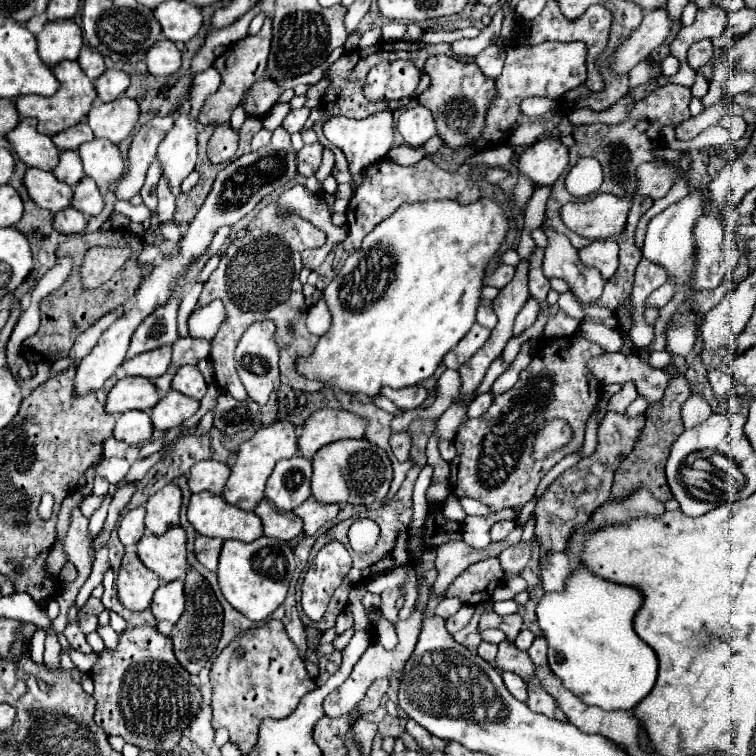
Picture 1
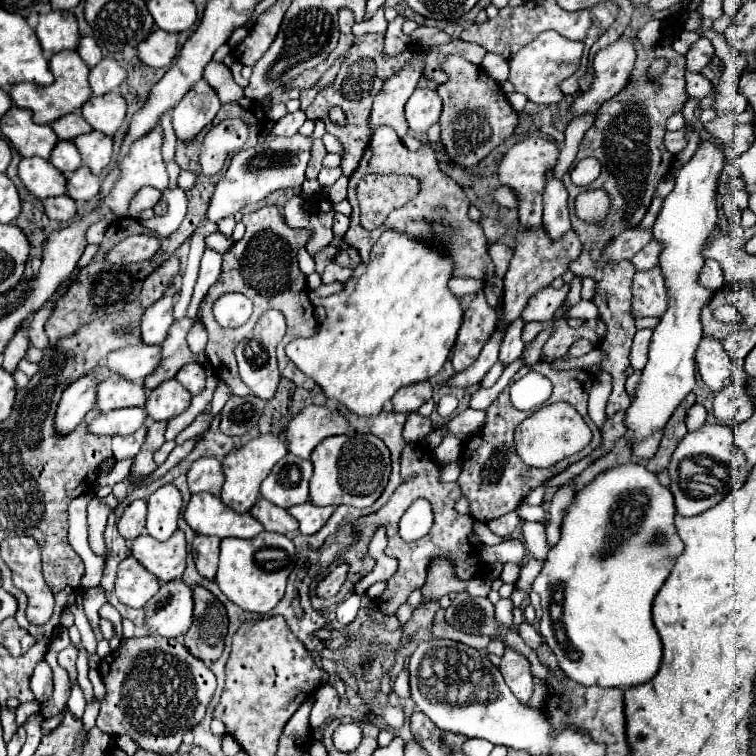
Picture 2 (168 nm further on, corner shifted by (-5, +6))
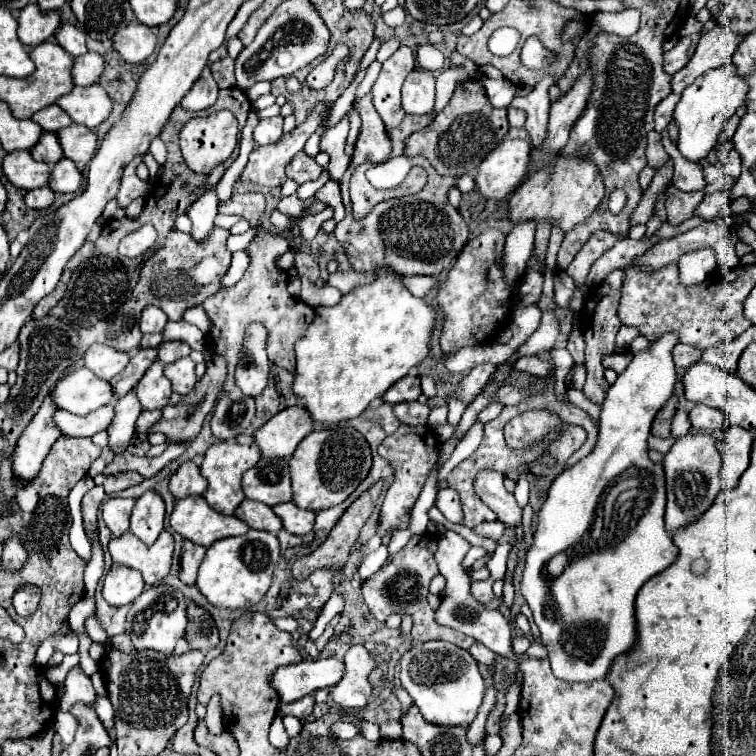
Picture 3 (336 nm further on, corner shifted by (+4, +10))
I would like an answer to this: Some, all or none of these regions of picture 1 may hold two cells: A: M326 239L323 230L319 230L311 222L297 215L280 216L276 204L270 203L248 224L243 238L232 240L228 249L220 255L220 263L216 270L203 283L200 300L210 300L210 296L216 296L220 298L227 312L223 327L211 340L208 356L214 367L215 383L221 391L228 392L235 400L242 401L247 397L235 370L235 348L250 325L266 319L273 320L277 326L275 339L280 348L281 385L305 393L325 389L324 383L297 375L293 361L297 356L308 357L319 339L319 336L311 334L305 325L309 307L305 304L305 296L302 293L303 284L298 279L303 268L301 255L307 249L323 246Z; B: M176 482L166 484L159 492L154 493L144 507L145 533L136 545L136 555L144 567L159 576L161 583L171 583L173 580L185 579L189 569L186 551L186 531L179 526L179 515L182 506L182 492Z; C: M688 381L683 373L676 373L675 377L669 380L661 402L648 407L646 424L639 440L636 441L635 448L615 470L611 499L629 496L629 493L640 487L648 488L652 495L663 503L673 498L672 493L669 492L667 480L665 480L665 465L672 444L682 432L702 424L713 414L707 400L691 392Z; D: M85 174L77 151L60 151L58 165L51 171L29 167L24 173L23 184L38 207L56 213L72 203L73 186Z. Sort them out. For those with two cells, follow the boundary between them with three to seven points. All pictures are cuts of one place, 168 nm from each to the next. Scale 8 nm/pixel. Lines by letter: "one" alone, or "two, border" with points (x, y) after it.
A: one
B: two, border (178, 525), (169, 527), (159, 536), (146, 532)
C: two, border (691, 392), (680, 409), (681, 422), (685, 429)
D: two, border (51, 170), (51, 173), (57, 179), (68, 183), (72, 187)

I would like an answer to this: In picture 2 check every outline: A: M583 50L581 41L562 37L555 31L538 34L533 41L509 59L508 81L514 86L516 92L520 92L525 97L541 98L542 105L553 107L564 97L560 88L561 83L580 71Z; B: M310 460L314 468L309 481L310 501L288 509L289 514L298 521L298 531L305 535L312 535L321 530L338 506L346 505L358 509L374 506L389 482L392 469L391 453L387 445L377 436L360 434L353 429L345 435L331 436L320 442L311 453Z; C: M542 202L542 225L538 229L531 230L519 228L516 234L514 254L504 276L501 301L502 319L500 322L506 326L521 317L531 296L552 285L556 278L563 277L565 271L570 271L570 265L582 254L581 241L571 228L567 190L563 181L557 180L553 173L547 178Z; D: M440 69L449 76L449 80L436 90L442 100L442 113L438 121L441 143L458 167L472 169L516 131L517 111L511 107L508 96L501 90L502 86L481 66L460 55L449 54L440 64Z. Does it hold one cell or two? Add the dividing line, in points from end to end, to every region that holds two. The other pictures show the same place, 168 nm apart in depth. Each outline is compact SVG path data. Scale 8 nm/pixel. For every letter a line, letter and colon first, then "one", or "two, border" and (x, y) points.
A: one
B: two, border (309, 501), (319, 506), (333, 505), (335, 507)
C: two, border (541, 225), (547, 235), (553, 240), (561, 237), (571, 229)
D: one

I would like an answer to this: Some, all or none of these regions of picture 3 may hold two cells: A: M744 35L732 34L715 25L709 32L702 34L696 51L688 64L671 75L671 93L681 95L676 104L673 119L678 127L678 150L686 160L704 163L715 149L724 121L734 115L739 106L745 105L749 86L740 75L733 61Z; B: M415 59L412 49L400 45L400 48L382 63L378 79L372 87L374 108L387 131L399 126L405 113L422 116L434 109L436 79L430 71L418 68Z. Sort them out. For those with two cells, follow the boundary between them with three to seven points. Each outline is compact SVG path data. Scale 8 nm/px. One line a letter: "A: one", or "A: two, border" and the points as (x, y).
A: two, border (732, 59), (704, 72), (690, 83), (681, 94)
B: two, border (417, 67), (405, 78), (400, 88), (400, 104), (405, 112)

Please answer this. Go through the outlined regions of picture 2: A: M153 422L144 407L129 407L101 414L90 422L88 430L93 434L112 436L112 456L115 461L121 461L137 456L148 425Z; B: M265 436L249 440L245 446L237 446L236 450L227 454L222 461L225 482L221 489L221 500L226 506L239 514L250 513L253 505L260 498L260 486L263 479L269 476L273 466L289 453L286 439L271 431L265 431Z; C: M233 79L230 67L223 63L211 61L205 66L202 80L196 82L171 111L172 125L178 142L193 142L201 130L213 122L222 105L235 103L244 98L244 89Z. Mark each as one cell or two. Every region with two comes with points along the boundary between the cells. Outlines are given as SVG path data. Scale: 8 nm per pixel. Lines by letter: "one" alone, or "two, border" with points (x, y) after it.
A: two, border (147, 416), (145, 423), (135, 432), (127, 435), (114, 435), (112, 437)
B: one
C: two, border (202, 79), (215, 91), (221, 105)

